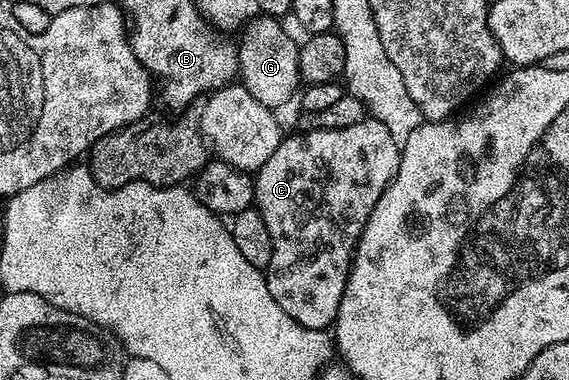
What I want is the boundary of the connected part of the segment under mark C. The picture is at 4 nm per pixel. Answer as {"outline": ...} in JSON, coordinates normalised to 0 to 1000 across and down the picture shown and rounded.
{"outline":[[[652,305],[641,308],[640,318],[629,326],[615,326],[615,337],[587,337],[585,342],[541,337],[536,342],[536,353],[520,353],[515,363],[501,361],[494,371],[492,387],[482,400],[482,411],[475,411],[475,421],[467,421],[467,432],[460,432],[460,442],[448,450],[450,516],[446,542],[448,550],[455,553],[460,579],[467,579],[467,600],[475,611],[478,671],[475,674],[467,729],[478,795],[489,811],[496,811],[496,821],[503,832],[524,842],[524,853],[554,868],[576,868],[589,850],[594,805],[601,800],[601,779],[612,734],[612,708],[619,700],[619,674],[626,666],[626,637],[633,626],[633,613],[640,605],[650,558],[657,558],[657,542],[664,537],[671,505],[696,466],[696,447],[703,437],[705,376],[696,374],[692,358],[685,358],[685,347],[678,347],[678,326],[661,318]]]}

